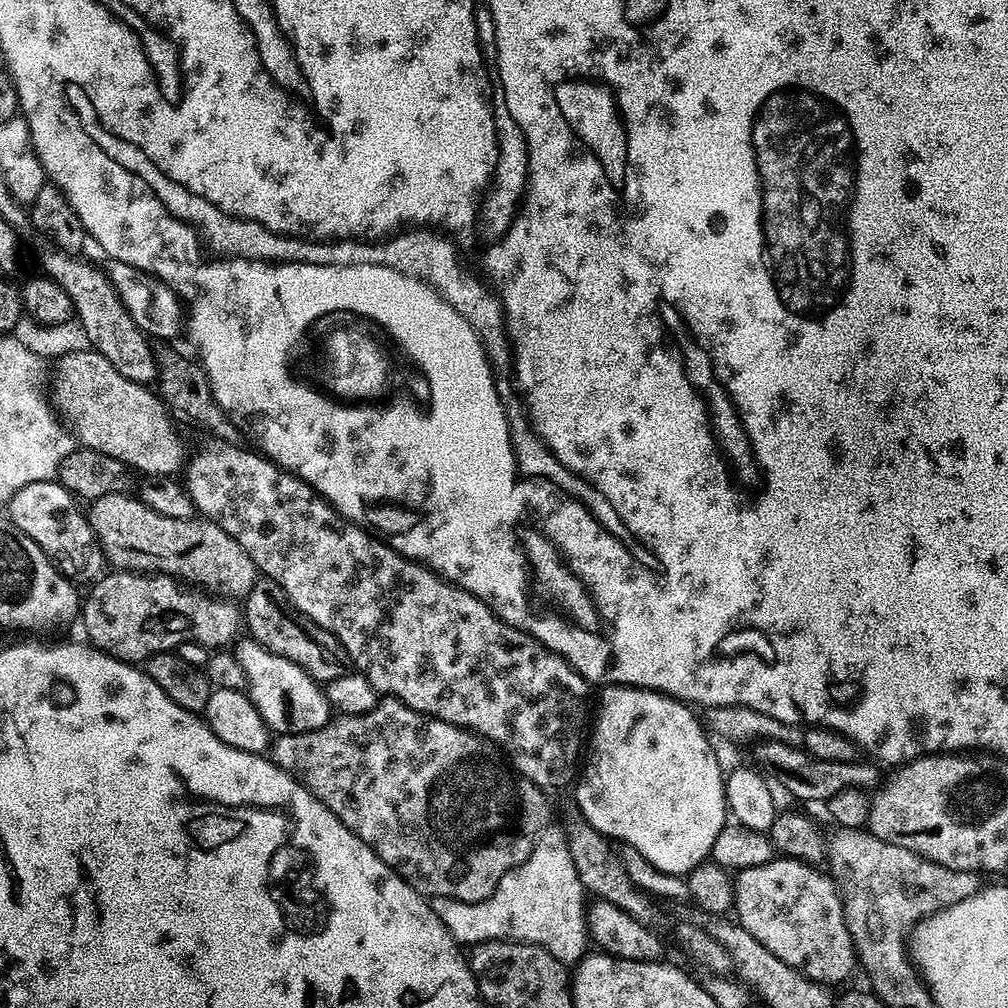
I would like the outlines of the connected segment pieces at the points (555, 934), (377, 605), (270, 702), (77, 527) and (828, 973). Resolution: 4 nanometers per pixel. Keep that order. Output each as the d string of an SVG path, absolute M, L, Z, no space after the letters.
M549 826L541 830L534 850L530 850L530 858L526 858L526 862L522 862L517 868L511 868L500 879L490 898L466 904L468 908L484 908L480 916L484 916L484 924L488 924L488 928L504 928L504 932L500 932L500 940L524 940L528 944L537 944L550 954L554 954L554 958L561 960L565 966L579 964L589 947L586 893L578 878L578 870L574 870L574 858L570 858L568 838L563 827Z
M213 439L208 443L212 444L198 449L193 456L191 453L182 472L182 483L187 488L197 513L203 519L210 520L222 530L226 530L226 534L230 534L230 538L234 538L234 542L238 542L238 546L242 546L242 550L250 554L257 573L261 577L278 582L278 586L282 586L282 590L290 598L292 605L302 614L318 622L318 626L330 630L330 634L334 634L338 642L346 646L346 654L350 654L355 671L364 673L368 677L370 686L374 686L378 694L395 696L397 700L424 713L425 716L433 716L436 720L447 724L467 728L476 735L483 736L485 740L491 740L497 748L506 753L513 769L523 779L534 782L539 788L545 790L564 788L568 783L569 787L577 779L578 765L581 763L580 751L583 748L585 751L586 737L590 732L590 717L594 712L593 697L592 700L588 697L590 685L582 678L582 674L574 671L556 652L539 644L529 632L523 632L502 622L481 600L474 598L474 594L442 579L437 572L430 571L424 564L419 564L416 560L408 560L401 552L395 552L387 542L377 538L367 527L345 520L319 492L313 490L309 484L302 482L297 476L285 472L283 468L259 451L251 447L240 448L239 443L228 444L225 440Z
M251 638L237 639L234 651L242 670L246 670L248 697L273 733L302 734L328 724L330 705L324 696L324 689L313 676L302 670L302 666L266 650Z
M56 480L30 482L30 486L22 486L6 501L6 511L14 526L18 526L22 534L26 534L47 556L58 562L69 580L95 582L105 571L106 561L85 509L79 506L77 497Z
M774 858L762 866L750 866L735 873L732 906L735 919L747 932L754 934L774 958L782 958L786 966L798 970L806 978L825 986L837 986L857 967L856 949L844 921L844 907L831 875L820 873L819 867L804 864L800 860Z

